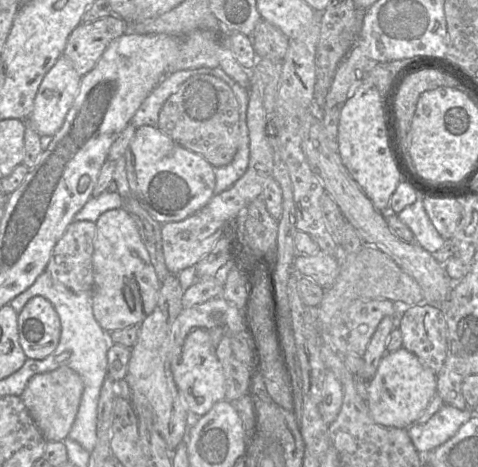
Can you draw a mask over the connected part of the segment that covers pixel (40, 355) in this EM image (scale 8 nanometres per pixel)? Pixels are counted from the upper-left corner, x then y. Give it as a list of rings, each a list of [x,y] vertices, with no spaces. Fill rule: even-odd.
[[[42,296],[28,300],[18,314],[19,343],[28,359],[42,360],[58,345],[60,318],[53,305]]]

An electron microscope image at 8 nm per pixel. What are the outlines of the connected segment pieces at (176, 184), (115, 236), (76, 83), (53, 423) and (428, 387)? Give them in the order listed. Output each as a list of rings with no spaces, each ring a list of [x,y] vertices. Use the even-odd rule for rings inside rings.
[[[157,126],[138,127],[124,158],[131,196],[161,224],[187,218],[214,195],[214,167],[201,155],[176,143]]]
[[[123,208],[102,213],[95,224],[96,234],[92,256],[94,285],[91,291],[94,318],[107,333],[131,326],[139,326],[154,310],[161,285],[149,253],[141,240],[135,222]]]
[[[61,56],[44,76],[33,110],[26,119],[40,136],[51,136],[61,128],[80,86],[80,76],[71,61]]]
[[[67,366],[35,374],[27,382],[20,398],[47,441],[63,441],[74,422],[84,385],[80,375]]]
[[[404,347],[382,357],[375,375],[367,382],[366,401],[371,418],[385,428],[408,429],[437,393],[437,375]]]

